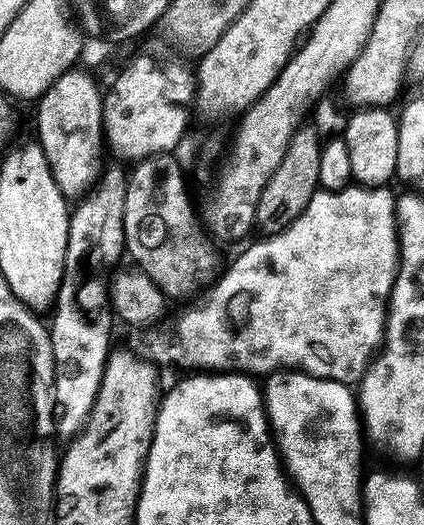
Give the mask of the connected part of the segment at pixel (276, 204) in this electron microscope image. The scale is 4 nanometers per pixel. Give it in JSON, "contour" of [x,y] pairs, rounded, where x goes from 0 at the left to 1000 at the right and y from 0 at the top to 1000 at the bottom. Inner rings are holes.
{"contour":[[[708,238],[689,253],[689,269],[679,269],[679,284],[670,284],[670,307],[651,314],[651,330],[642,330],[632,352],[623,352],[623,368],[613,368],[604,398],[604,432],[611,442],[618,438],[627,448],[660,444],[679,436],[679,429],[689,429],[689,421],[698,421],[717,398],[726,398],[726,383],[736,383],[741,370],[755,362],[750,347],[762,270],[762,259],[738,238]]]}

